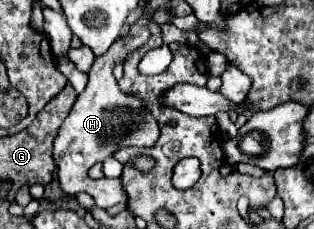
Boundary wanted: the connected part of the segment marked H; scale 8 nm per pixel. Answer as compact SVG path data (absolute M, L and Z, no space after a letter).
M151 16L141 18L129 38L117 40L113 42L113 46L109 48L109 52L105 52L105 56L95 58L91 70L89 70L89 82L87 88L77 96L77 102L73 104L69 116L65 118L65 122L61 124L57 138L55 138L55 146L53 146L53 158L57 164L57 178L59 178L59 186L65 194L77 194L77 192L89 192L99 208L109 208L115 204L125 204L127 202L127 194L121 186L121 180L113 180L113 178L101 178L101 180L91 180L87 176L89 168L97 162L103 162L105 158L113 156L117 150L121 150L123 146L155 146L161 130L159 130L159 122L157 118L145 108L143 100L139 96L127 94L119 88L115 76L113 76L113 64L117 60L125 60L125 56L147 42L149 38L149 24Z

